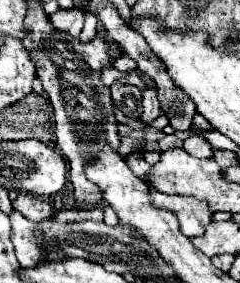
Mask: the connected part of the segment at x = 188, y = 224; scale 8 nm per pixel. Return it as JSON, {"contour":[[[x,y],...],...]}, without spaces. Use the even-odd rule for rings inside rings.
{"contour":[[[150,188],[153,205],[169,210],[179,218],[181,232],[185,236],[201,236],[211,222],[213,212],[204,201],[193,196],[163,194]]]}

